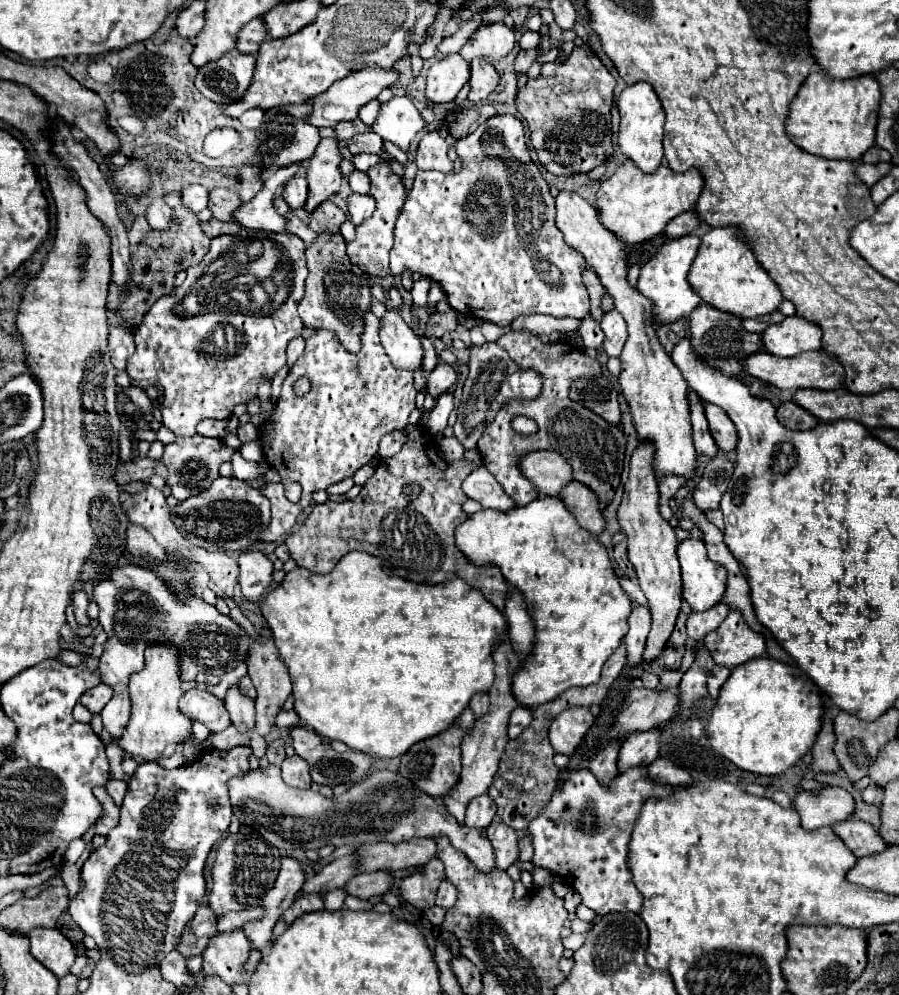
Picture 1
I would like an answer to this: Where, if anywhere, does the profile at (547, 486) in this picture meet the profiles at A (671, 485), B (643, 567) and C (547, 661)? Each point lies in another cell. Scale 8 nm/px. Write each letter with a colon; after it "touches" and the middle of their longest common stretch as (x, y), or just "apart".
A: apart
B: apart
C: touches (547, 496)

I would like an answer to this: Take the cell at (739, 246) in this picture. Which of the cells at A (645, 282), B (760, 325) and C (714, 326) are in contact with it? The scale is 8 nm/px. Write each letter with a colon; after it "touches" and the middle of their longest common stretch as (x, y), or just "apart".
A: touches (688, 273)
B: touches (759, 316)
C: touches (722, 310)

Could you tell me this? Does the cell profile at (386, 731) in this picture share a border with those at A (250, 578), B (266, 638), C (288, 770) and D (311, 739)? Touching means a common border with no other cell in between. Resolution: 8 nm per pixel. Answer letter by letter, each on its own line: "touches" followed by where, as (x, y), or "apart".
A: touches (266, 593)
B: touches (281, 657)
C: apart
D: touches (315, 731)

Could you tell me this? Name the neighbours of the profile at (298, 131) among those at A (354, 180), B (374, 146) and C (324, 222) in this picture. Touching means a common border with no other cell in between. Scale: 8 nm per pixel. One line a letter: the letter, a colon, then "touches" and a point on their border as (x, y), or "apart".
A: apart
B: apart
C: apart

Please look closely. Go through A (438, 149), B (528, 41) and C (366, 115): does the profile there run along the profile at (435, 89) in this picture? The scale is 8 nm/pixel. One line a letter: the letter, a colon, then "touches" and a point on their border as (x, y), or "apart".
A: apart
B: apart
C: apart

